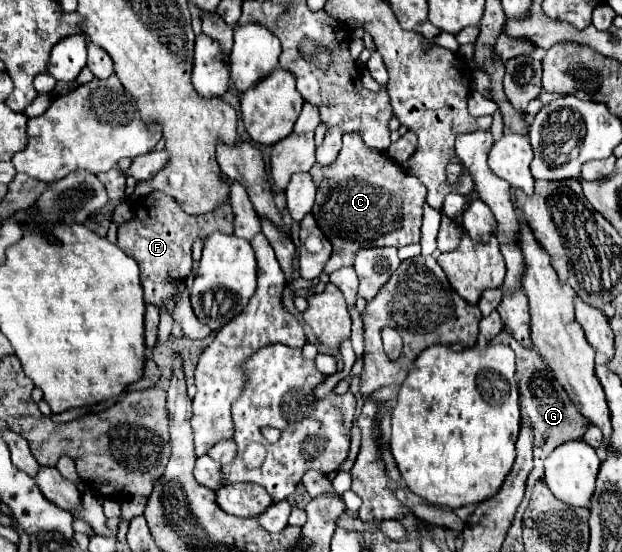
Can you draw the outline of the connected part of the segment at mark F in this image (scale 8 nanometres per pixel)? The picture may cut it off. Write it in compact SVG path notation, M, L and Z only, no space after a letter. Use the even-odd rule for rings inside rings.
M150 192L144 198L130 202L134 218L118 226L118 246L132 256L140 266L140 280L144 286L144 302L172 312L174 294L186 286L186 280L192 272L192 244L198 238L222 230L232 232L232 208L228 204L216 206L208 214L190 216L186 214L172 196L164 192Z

